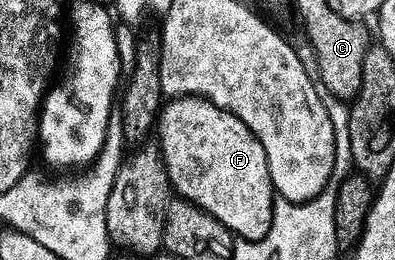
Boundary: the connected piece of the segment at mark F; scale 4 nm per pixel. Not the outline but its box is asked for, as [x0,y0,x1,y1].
[158,98,278,242]

